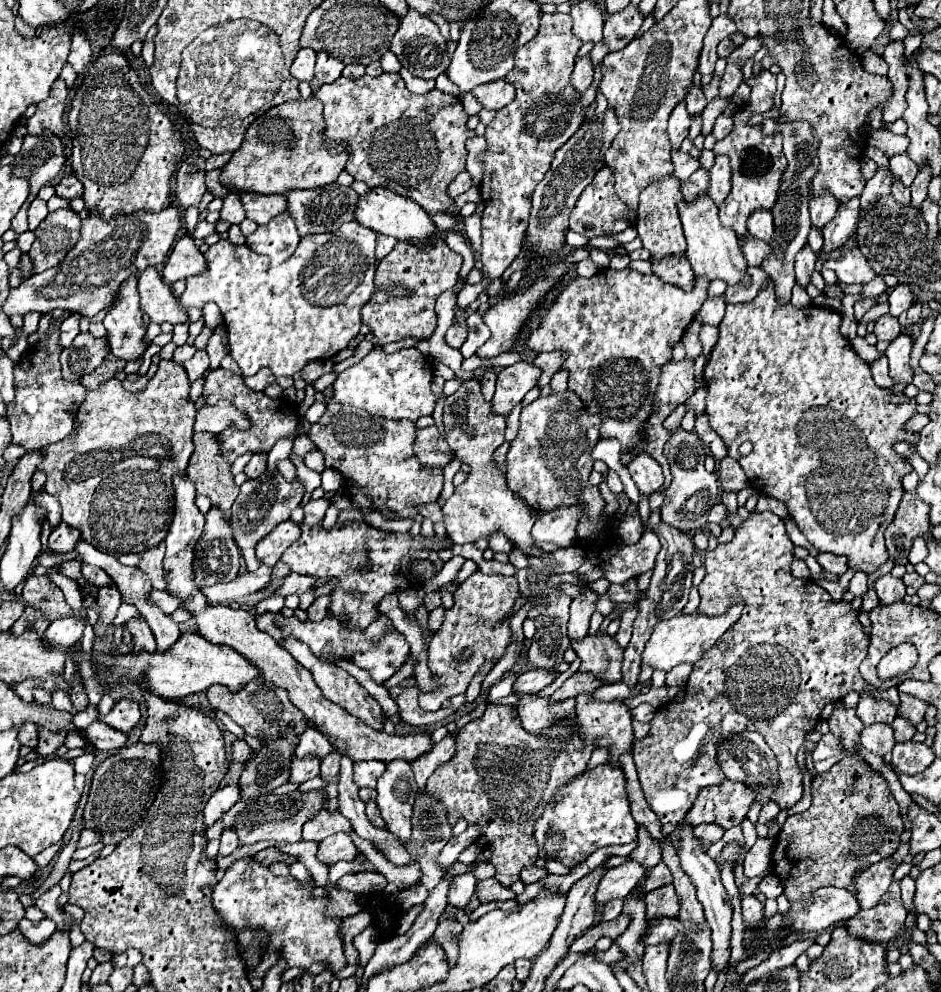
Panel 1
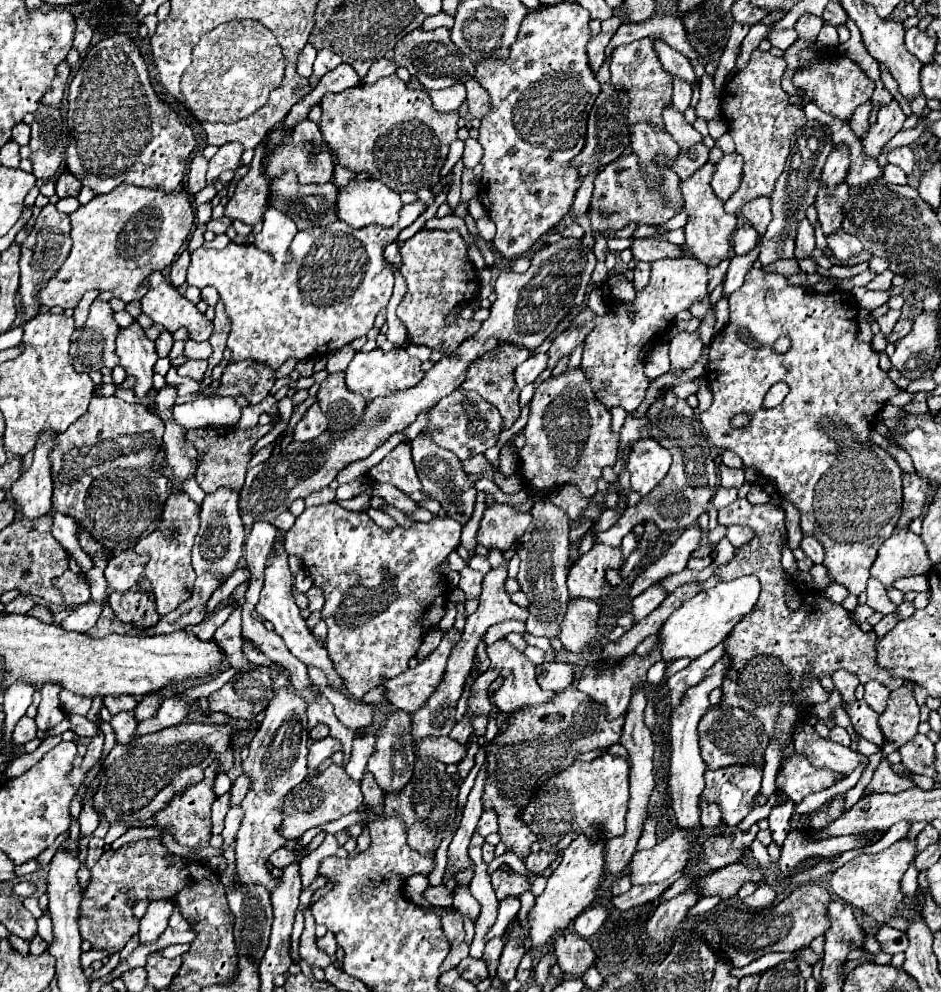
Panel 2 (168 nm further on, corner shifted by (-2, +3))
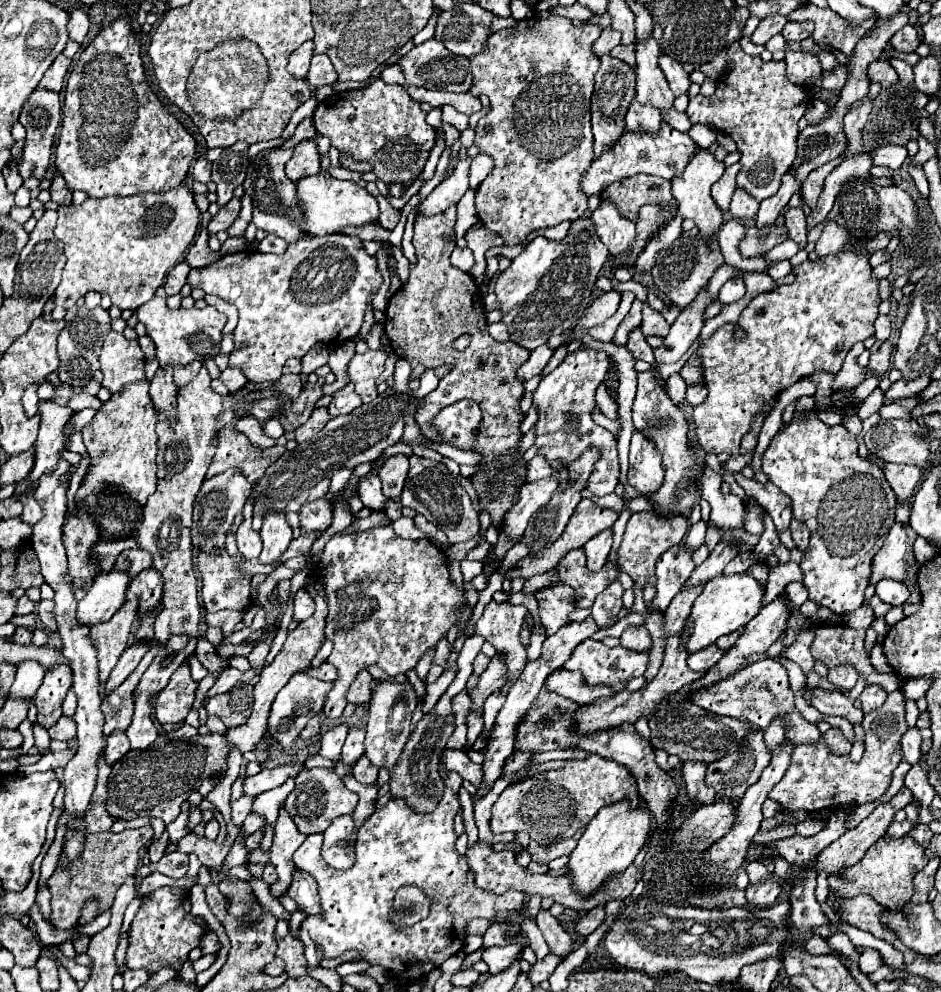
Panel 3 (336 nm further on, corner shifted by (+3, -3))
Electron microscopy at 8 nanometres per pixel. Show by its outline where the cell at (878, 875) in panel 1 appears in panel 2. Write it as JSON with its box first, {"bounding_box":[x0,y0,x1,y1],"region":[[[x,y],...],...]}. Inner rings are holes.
{"bounding_box":[831,840,915,924],"region":[[[899,840],[879,854],[861,854],[849,860],[831,876],[831,890],[853,908],[863,910],[865,914],[873,916],[879,924],[885,924],[895,916],[897,906],[903,900],[903,894],[899,892],[899,882],[909,864],[913,862],[913,858],[915,858],[915,840]]]}

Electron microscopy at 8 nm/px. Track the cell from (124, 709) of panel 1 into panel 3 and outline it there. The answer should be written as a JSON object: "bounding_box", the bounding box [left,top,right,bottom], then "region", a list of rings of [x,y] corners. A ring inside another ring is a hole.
{"bounding_box":[104,732,130,764],"region":[[[116,732],[112,736],[108,736],[106,740],[106,750],[104,750],[104,758],[106,758],[106,764],[114,764],[118,762],[126,752],[130,750],[128,746],[128,738],[124,732]]]}

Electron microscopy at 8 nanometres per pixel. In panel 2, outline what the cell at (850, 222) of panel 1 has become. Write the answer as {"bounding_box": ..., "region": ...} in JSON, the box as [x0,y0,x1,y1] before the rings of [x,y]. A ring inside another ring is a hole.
{"bounding_box":[817,184,849,236],"region":[[[839,184],[837,192],[833,192],[831,198],[827,198],[823,192],[819,192],[817,198],[817,214],[819,214],[819,224],[825,232],[825,236],[831,236],[833,232],[841,230],[841,220],[843,220],[843,204],[849,200],[849,186]]]}

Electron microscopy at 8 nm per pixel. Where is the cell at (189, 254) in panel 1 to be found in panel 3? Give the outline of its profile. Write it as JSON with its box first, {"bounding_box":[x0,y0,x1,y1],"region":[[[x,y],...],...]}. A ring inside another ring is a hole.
{"bounding_box":[164,262,190,296],"region":[[[180,262],[178,266],[174,266],[166,278],[166,284],[164,284],[164,290],[166,290],[166,296],[172,296],[172,294],[178,294],[182,290],[182,286],[186,284],[186,278],[188,278],[188,272],[190,272],[190,266],[186,262]]]}

